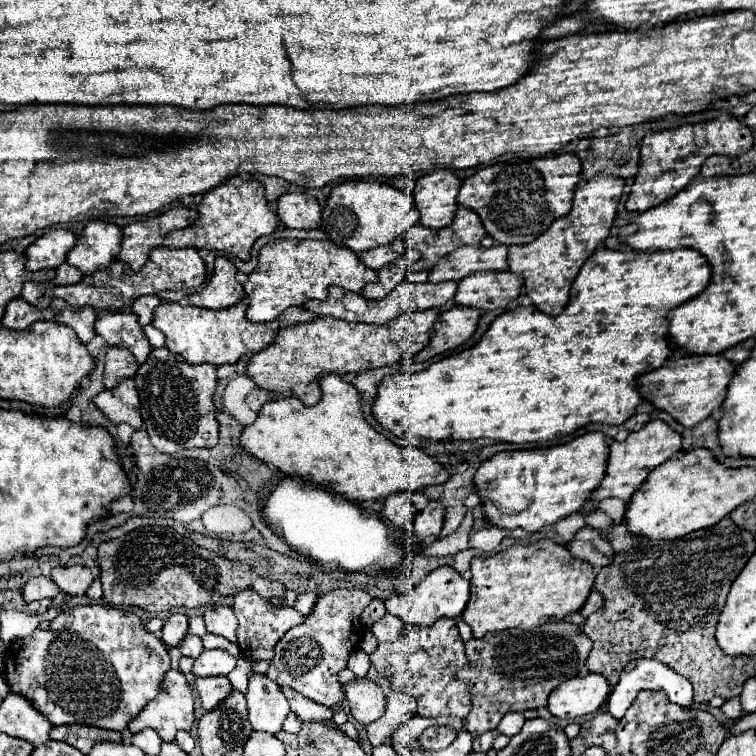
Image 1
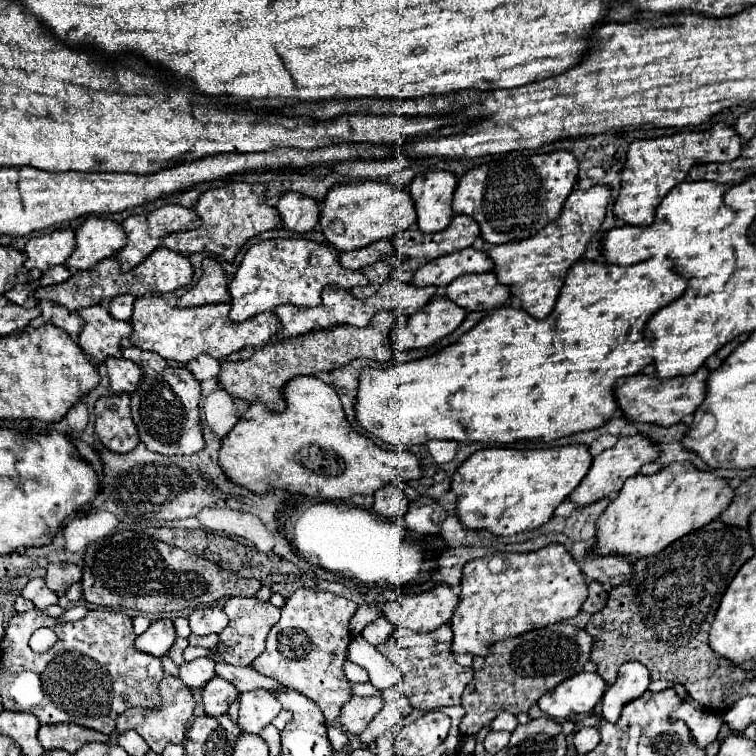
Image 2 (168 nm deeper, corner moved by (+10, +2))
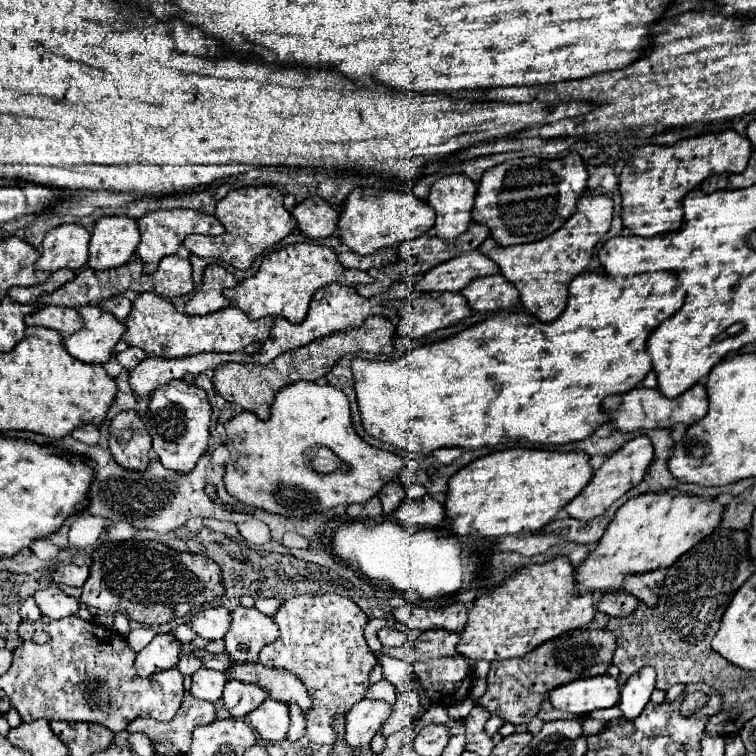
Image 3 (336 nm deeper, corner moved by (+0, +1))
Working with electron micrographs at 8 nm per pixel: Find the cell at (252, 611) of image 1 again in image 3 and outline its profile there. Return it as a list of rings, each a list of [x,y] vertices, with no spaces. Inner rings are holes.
[[[238,606],[232,612],[232,626],[224,636],[226,652],[240,664],[258,662],[262,646],[274,642],[280,636],[280,628],[274,618],[258,612],[256,608]]]

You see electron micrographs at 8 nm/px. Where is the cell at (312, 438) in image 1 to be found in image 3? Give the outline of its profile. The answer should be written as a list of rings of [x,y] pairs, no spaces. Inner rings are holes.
[[[292,382],[284,386],[272,406],[272,416],[268,420],[260,420],[254,412],[240,412],[236,418],[226,422],[226,448],[230,452],[230,460],[226,464],[226,474],[224,474],[224,484],[226,490],[242,500],[248,506],[262,508],[274,514],[290,516],[294,518],[294,506],[310,506],[316,512],[334,508],[334,506],[348,506],[354,502],[366,502],[372,496],[376,496],[384,484],[394,480],[406,460],[394,452],[388,450],[376,450],[374,446],[366,444],[354,430],[352,426],[352,416],[350,416],[350,404],[346,394],[330,384],[316,384],[316,382]],[[318,446],[328,446],[342,462],[336,472],[332,474],[318,474],[310,468],[310,458],[312,452]]]

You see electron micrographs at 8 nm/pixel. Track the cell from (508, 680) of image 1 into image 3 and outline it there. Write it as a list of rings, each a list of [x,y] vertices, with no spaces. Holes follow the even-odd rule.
[[[580,628],[540,644],[532,652],[524,654],[524,658],[490,662],[486,692],[476,700],[476,706],[486,708],[492,716],[502,718],[504,722],[528,724],[538,714],[544,696],[550,694],[554,688],[576,678],[604,674],[612,664],[614,648],[614,636],[608,630]]]

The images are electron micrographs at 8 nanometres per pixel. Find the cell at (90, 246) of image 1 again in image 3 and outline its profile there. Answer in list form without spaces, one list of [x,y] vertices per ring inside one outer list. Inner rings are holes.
[[[104,216],[96,222],[90,238],[88,266],[110,270],[126,264],[140,244],[136,220],[128,216]]]

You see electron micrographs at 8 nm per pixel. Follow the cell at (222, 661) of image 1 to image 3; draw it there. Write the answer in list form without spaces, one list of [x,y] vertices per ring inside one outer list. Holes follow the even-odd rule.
[[[200,668],[192,674],[192,688],[190,692],[196,698],[202,700],[210,700],[216,702],[218,698],[222,698],[222,690],[226,684],[226,676],[224,672],[216,672],[216,670],[208,670],[208,668]]]

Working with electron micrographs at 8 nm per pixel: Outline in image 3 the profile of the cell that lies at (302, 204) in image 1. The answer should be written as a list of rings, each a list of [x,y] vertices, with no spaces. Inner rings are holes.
[[[320,196],[306,198],[292,208],[292,216],[298,220],[298,228],[308,238],[326,238],[336,230],[338,212]]]

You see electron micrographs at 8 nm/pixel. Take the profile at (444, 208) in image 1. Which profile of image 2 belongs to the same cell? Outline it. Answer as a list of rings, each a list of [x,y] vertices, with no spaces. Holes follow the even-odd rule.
[[[426,171],[414,177],[410,195],[416,203],[418,229],[424,233],[438,233],[450,225],[454,217],[452,195],[458,179],[450,171]]]

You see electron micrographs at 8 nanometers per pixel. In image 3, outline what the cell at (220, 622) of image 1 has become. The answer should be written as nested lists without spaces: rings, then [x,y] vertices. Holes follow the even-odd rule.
[[[224,606],[196,612],[190,618],[190,626],[198,636],[202,636],[206,640],[224,638],[228,628],[230,628],[230,612]]]

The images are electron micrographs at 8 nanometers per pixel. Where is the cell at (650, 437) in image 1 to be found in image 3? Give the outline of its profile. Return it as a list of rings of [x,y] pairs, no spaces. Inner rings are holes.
[[[648,436],[632,438],[618,452],[606,458],[606,462],[594,472],[594,478],[588,482],[588,486],[566,506],[566,512],[572,518],[580,518],[580,520],[592,520],[596,516],[602,516],[612,502],[616,502],[620,496],[624,496],[628,490],[632,490],[644,480],[652,460],[654,460],[654,450]]]

